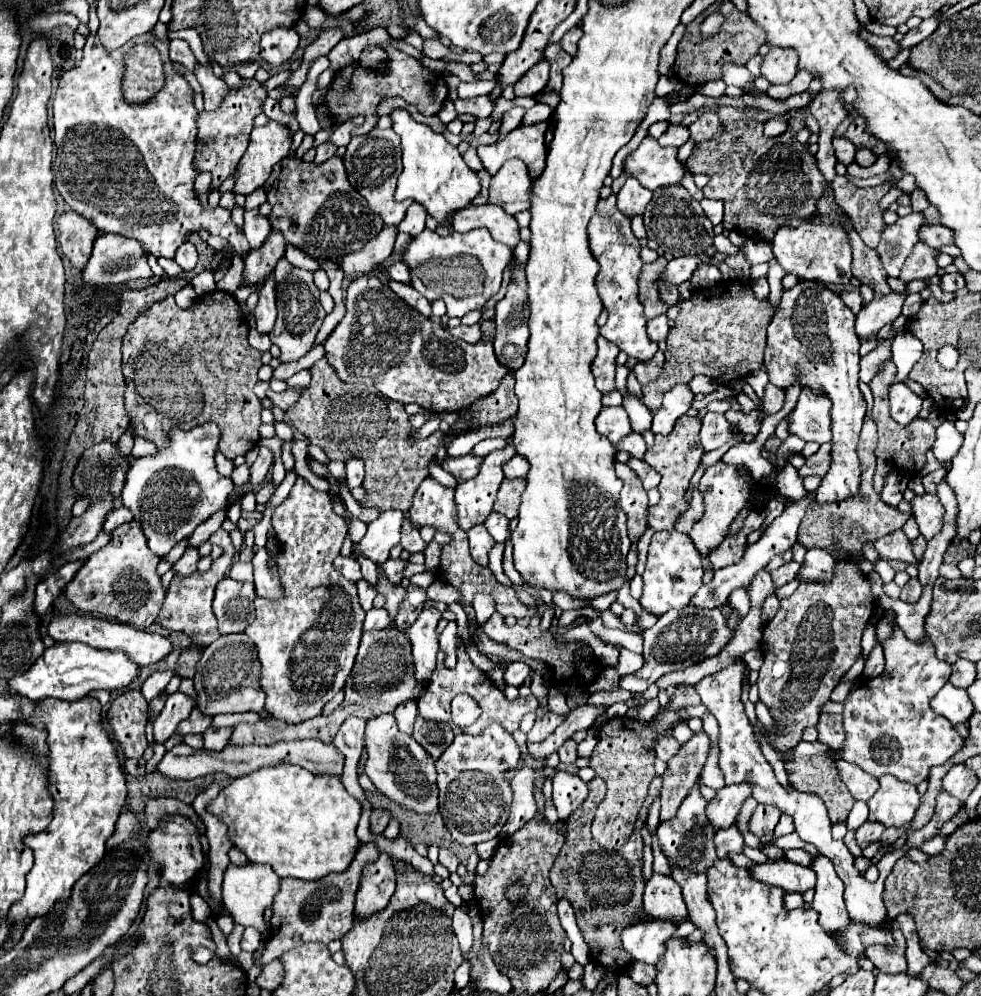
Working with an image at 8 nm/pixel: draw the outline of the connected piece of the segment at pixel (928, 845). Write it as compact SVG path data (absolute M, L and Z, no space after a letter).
M937 835L931 838L931 840L927 840L927 842L924 842L921 846L921 851L928 855L935 855L940 853L945 848L947 837Z

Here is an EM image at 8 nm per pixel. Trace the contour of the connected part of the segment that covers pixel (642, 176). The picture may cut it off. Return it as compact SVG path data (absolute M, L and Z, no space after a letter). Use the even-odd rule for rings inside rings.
M643 138L639 148L627 156L625 170L649 190L681 184L687 174L687 166L677 158L677 148L663 148L655 138Z

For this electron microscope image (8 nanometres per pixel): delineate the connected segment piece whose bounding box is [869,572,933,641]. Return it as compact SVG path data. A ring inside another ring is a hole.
M877 572L869 574L869 582L871 582L871 590L877 598L877 604L881 608L891 608L897 614L897 626L901 628L901 632L905 636L909 636L909 640L918 641L925 636L923 630L923 618L929 612L929 602L931 602L931 594L933 594L933 586L925 586L923 588L923 596L915 602L915 604L907 604L903 600L893 600L883 592L883 582L879 578Z

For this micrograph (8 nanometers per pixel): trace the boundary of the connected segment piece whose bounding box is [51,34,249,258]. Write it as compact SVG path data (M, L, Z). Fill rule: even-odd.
M89 34L83 60L77 68L67 70L59 78L53 98L53 140L57 154L51 168L61 198L73 212L79 212L97 226L99 232L135 238L153 256L173 258L175 250L197 230L209 230L211 234L227 238L237 254L245 256L249 244L243 232L233 224L231 210L211 204L201 206L201 200L193 192L193 180L197 178L193 164L197 150L197 116L193 88L173 70L167 42L147 34L133 38L113 54L105 54L97 34ZM143 42L159 50L165 84L147 102L133 104L123 96L125 56L135 44ZM55 100L61 114L55 114Z

